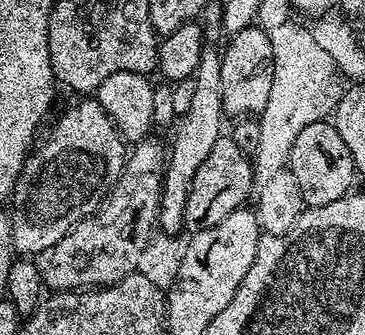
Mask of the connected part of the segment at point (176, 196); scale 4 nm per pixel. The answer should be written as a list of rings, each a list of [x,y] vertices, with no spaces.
[[[206,45],[199,57],[199,66],[193,74],[193,103],[183,107],[185,119],[178,118],[175,123],[177,129],[177,144],[170,146],[167,151],[167,166],[165,175],[161,178],[161,208],[157,210],[157,221],[164,234],[176,236],[184,228],[183,205],[187,205],[187,193],[191,189],[191,181],[195,181],[195,173],[199,173],[199,165],[203,165],[207,153],[215,146],[219,134],[217,119],[226,118],[221,96],[221,81],[219,78],[219,64],[221,51]]]

